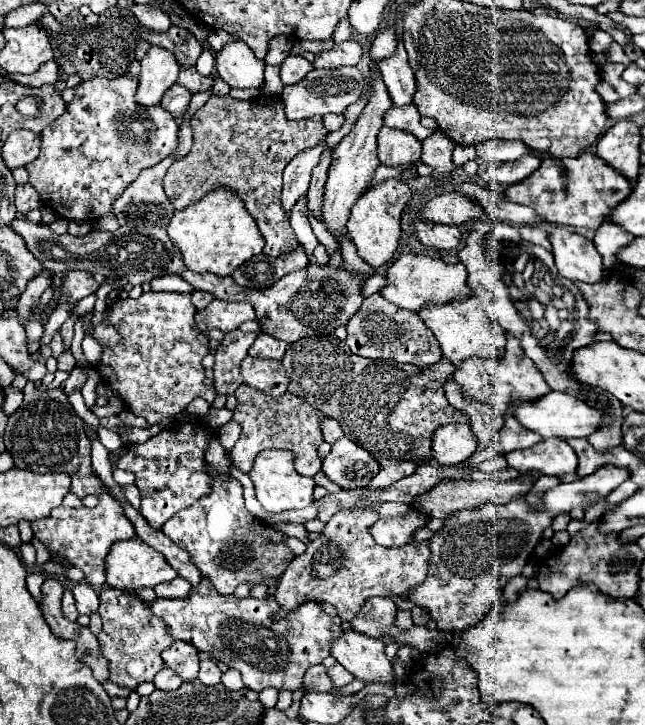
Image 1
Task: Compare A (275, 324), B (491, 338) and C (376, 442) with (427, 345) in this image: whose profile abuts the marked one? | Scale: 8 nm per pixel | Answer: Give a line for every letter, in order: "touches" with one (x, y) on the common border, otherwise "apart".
A: touches (356, 312)
B: touches (432, 333)
C: touches (389, 359)

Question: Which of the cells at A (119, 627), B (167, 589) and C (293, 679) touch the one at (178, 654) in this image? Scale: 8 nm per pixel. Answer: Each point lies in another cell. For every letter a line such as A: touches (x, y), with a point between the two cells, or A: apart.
A: touches (163, 651)
B: apart
C: touches (187, 643)

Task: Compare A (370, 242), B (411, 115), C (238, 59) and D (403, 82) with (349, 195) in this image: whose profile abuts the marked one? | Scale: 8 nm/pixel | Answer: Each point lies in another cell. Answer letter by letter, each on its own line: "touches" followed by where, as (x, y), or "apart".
A: touches (353, 207)
B: touches (385, 113)
C: apart
D: touches (384, 84)

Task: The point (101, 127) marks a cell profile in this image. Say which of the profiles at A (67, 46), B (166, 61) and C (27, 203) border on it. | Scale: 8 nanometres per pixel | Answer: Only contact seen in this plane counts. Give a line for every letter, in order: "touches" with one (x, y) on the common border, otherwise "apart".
A: touches (105, 76)
B: touches (137, 99)
C: touches (36, 191)

